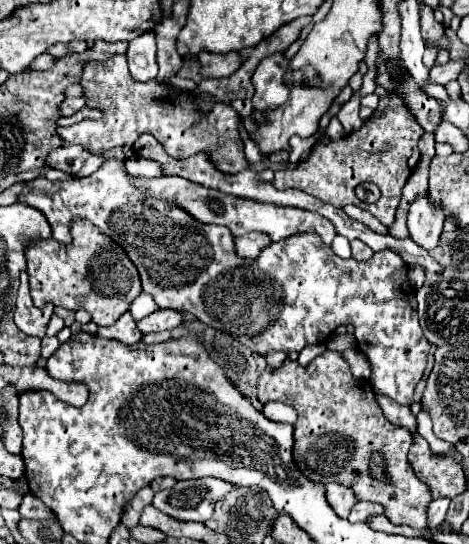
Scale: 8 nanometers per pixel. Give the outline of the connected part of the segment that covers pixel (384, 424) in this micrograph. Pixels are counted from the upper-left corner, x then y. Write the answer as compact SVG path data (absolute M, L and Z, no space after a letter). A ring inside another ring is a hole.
M325 350L321 356L317 356L307 368L299 366L299 362L285 360L285 364L277 372L263 372L257 382L257 398L259 402L283 402L297 410L299 420L295 424L295 452L297 466L301 466L303 474L307 478L313 478L313 482L341 482L345 486L351 486L355 490L357 500L373 500L385 506L385 516L393 524L407 524L411 528L425 528L427 526L427 510L431 504L431 490L429 486L417 478L409 464L409 448L413 442L413 434L401 426L393 426L381 412L375 400L375 392L369 380L357 380L351 374L351 366L341 356L341 352ZM381 454L385 460L385 474L389 482L377 480L371 476L371 456Z

